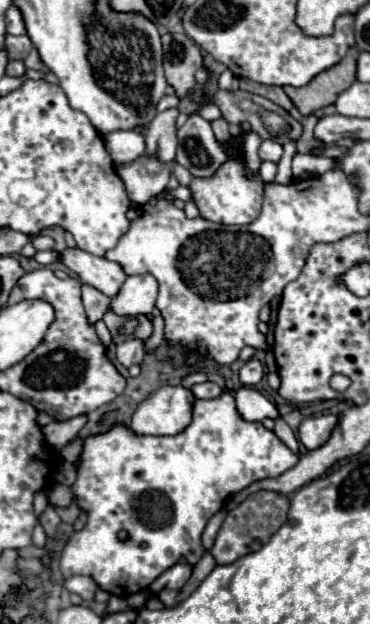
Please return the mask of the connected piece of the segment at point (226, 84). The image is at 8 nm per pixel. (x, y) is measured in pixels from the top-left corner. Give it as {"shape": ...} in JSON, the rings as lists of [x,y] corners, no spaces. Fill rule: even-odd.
{"shape":[[[225,70],[225,72],[217,78],[217,82],[219,82],[219,88],[221,88],[221,90],[227,90],[227,92],[235,92],[235,90],[239,88],[237,78],[235,78],[229,70]]]}

